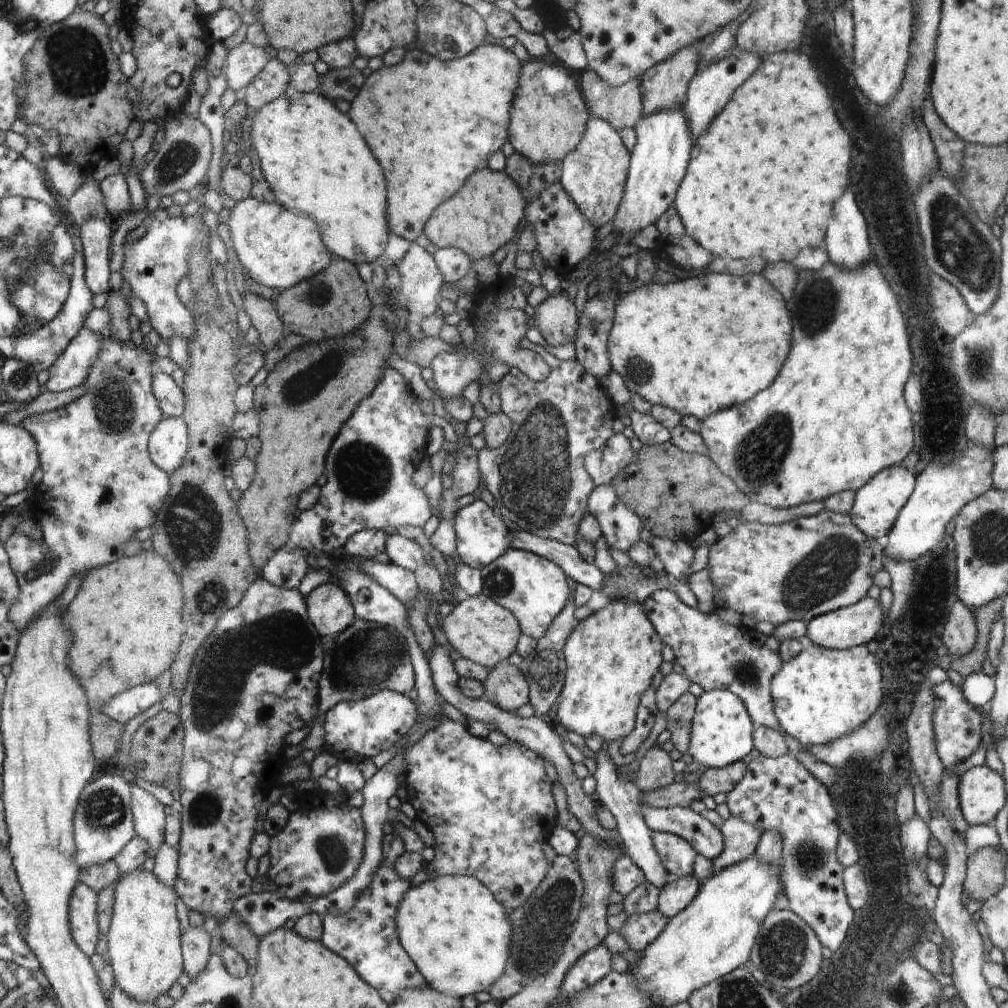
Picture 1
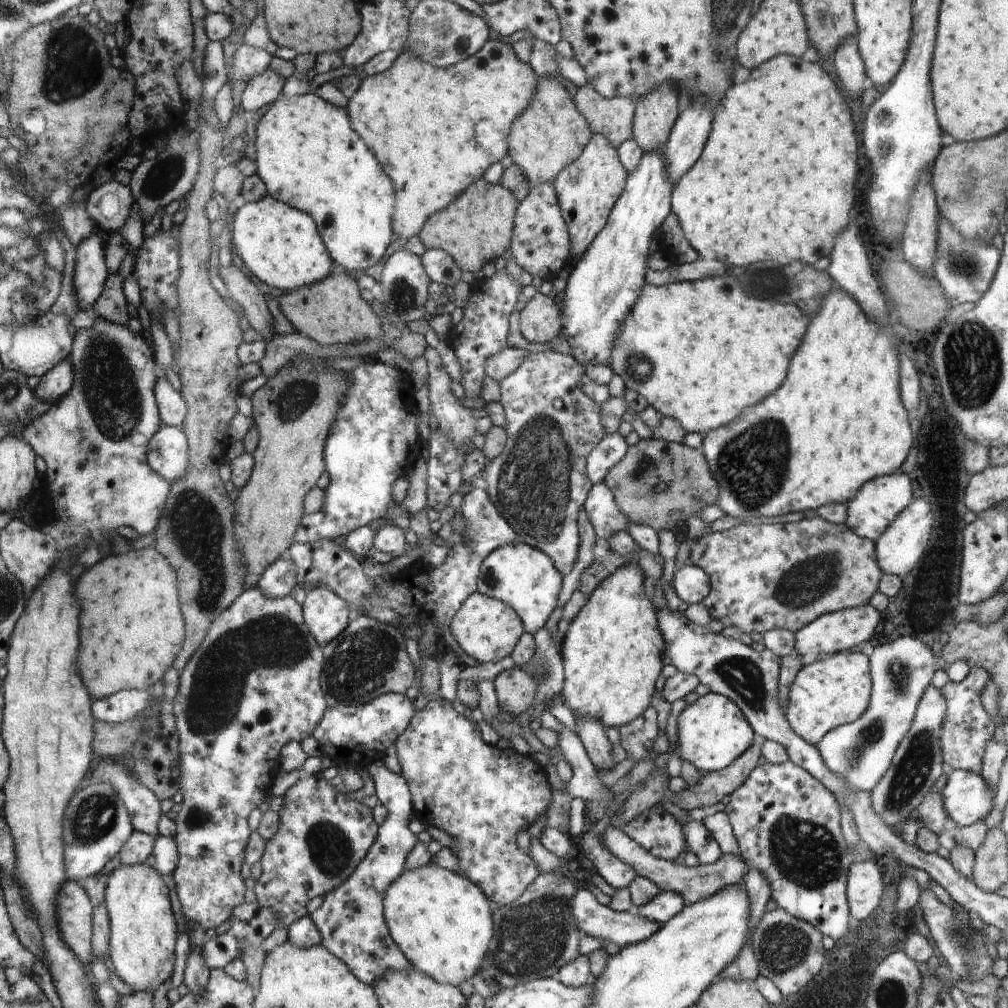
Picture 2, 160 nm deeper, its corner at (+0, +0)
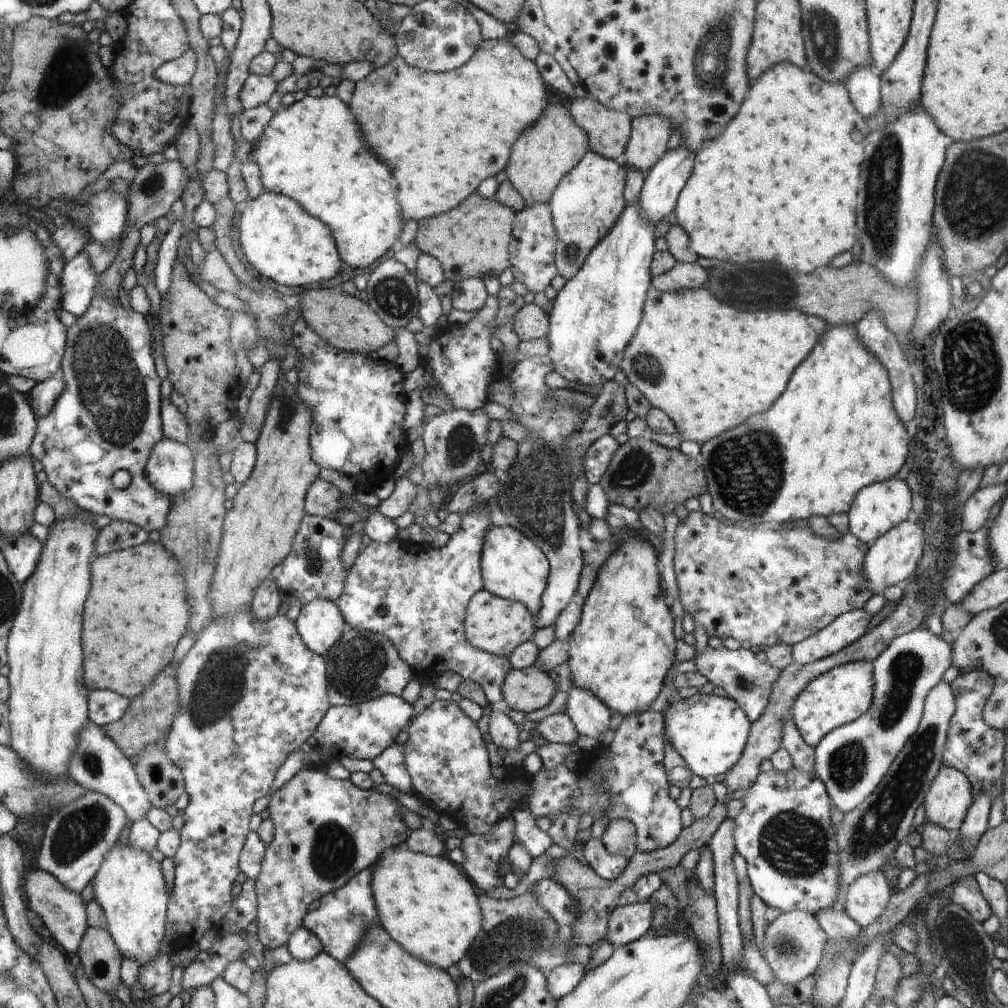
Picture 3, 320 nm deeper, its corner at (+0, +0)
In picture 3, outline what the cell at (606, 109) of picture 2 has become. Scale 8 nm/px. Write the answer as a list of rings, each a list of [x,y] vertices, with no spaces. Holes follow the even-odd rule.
[[[590,94],[581,99],[574,98],[570,104],[570,114],[578,126],[582,127],[588,135],[590,150],[617,162],[624,157],[625,149],[628,148],[628,142],[633,132],[632,119],[629,115],[604,107],[601,102],[598,102],[598,99]]]

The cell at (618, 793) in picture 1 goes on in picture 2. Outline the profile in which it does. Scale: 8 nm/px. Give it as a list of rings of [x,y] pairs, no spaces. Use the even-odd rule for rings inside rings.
[[[579,716],[576,732],[597,773],[608,772],[616,766],[613,759],[613,746],[607,738],[606,727],[598,720],[590,716]]]

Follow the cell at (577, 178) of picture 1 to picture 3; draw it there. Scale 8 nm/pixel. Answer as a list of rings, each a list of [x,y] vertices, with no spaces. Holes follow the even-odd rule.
[[[589,150],[585,158],[568,174],[553,194],[548,206],[556,226],[556,268],[564,280],[576,277],[589,254],[614,230],[625,212],[626,168],[612,159]]]

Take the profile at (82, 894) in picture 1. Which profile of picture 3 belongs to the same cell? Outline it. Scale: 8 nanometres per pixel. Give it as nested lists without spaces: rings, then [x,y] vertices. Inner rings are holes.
[[[42,868],[34,870],[26,880],[26,890],[29,897],[29,904],[38,916],[40,916],[52,936],[65,948],[66,952],[74,957],[81,949],[84,937],[89,926],[89,908],[81,895],[68,890],[54,874],[46,872]]]

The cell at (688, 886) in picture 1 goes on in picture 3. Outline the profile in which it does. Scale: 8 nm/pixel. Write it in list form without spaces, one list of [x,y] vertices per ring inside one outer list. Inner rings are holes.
[[[650,901],[620,905],[610,913],[605,938],[613,947],[619,947],[646,937],[654,915],[655,906]]]

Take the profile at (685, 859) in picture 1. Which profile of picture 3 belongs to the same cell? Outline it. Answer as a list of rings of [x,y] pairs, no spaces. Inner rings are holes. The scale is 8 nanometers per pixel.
[[[648,710],[641,713],[630,713],[622,719],[622,722],[615,731],[610,733],[605,741],[607,755],[605,759],[595,768],[595,774],[604,779],[589,779],[586,776],[588,768],[592,763],[582,769],[571,771],[560,763],[553,769],[542,767],[533,775],[531,782],[531,795],[527,798],[527,808],[535,816],[542,818],[546,816],[550,822],[555,823],[559,819],[559,814],[568,815],[572,810],[576,810],[578,815],[590,814],[593,818],[605,815],[610,824],[612,821],[624,819],[635,826],[637,836],[637,850],[641,853],[652,853],[665,846],[672,845],[681,836],[682,824],[680,824],[680,808],[678,804],[668,796],[668,780],[666,780],[664,760],[664,714]]]

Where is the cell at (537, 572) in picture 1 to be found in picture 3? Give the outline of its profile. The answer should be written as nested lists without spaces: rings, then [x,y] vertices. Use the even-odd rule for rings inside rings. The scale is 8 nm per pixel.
[[[497,520],[485,534],[484,552],[481,553],[481,570],[484,572],[486,590],[490,591],[490,594],[524,603],[534,614],[535,622],[537,622],[537,612],[541,609],[541,598],[548,588],[546,580],[549,580],[550,574],[549,559],[537,543],[522,531]]]

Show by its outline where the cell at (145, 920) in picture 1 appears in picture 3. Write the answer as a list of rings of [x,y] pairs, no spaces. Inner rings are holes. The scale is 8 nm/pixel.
[[[118,841],[106,857],[98,876],[93,882],[94,898],[103,906],[109,920],[109,931],[126,957],[136,957],[147,966],[161,952],[168,923],[168,896],[166,882],[162,876],[162,863],[147,850],[139,849],[130,843]]]

